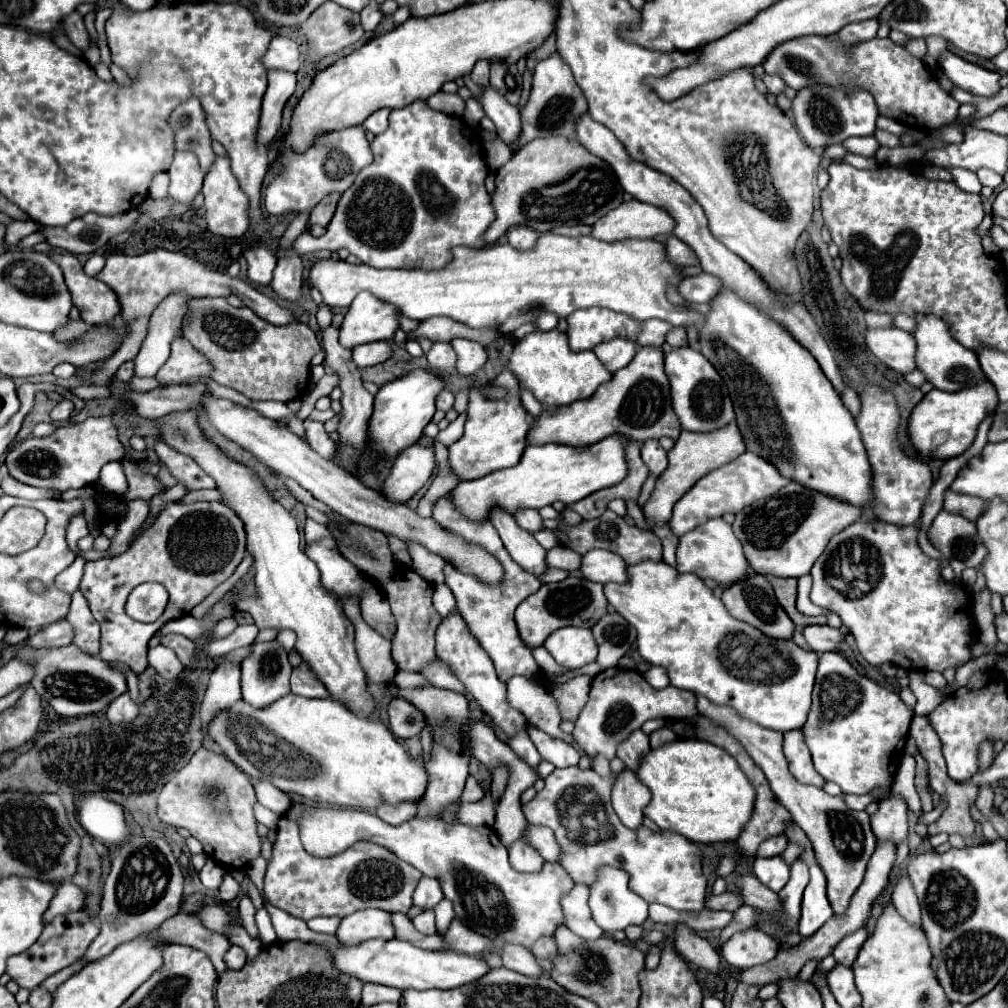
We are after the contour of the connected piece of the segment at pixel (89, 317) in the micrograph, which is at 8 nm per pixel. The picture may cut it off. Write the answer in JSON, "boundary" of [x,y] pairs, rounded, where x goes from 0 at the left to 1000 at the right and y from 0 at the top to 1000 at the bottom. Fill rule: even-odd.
{"boundary":[[[51,251],[49,255],[61,265],[72,303],[80,311],[80,318],[86,318],[86,322],[106,320],[120,309],[112,287],[98,277],[86,275],[82,271],[82,263],[76,259],[74,253]]]}

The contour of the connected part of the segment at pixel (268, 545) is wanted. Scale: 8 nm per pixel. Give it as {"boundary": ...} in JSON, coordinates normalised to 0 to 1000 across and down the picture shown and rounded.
{"boundary":[[[186,406],[168,410],[166,414],[154,416],[154,422],[168,443],[191,453],[197,463],[213,475],[215,487],[221,491],[221,499],[225,499],[225,503],[229,503],[243,521],[245,547],[251,551],[251,563],[255,566],[255,590],[245,596],[237,596],[235,604],[245,606],[257,624],[291,624],[295,628],[293,644],[301,656],[307,658],[316,676],[320,676],[328,691],[336,693],[352,707],[366,709],[372,697],[364,688],[362,666],[352,648],[350,618],[342,612],[336,594],[328,586],[320,584],[314,561],[299,545],[299,533],[289,509],[269,493],[263,479],[249,463],[235,459],[203,434],[195,418],[195,408]]]}

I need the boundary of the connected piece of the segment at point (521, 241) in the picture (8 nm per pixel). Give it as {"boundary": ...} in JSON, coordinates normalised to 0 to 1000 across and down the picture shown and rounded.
{"boundary":[[[509,225],[505,231],[503,231],[503,237],[505,237],[505,243],[509,247],[515,247],[515,249],[523,249],[523,247],[529,247],[531,245],[531,239],[533,239],[533,231],[525,225]]]}

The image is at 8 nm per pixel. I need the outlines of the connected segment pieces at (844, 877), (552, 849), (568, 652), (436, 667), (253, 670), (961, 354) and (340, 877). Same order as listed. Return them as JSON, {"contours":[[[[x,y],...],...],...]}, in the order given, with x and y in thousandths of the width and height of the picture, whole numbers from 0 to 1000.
{"contours":[[[[691,691],[691,703],[695,709],[705,711],[713,719],[717,719],[729,733],[733,733],[735,739],[745,749],[745,753],[757,763],[757,767],[765,779],[765,785],[769,787],[773,797],[785,805],[787,814],[801,826],[803,834],[807,836],[809,852],[820,870],[820,890],[826,900],[826,906],[830,906],[830,908],[836,906],[842,898],[844,888],[856,874],[860,854],[866,848],[866,842],[870,836],[868,826],[862,818],[862,809],[858,805],[842,803],[836,795],[836,789],[826,791],[826,789],[820,789],[813,781],[805,781],[805,779],[797,779],[797,777],[789,775],[781,763],[781,755],[779,755],[779,749],[775,743],[777,727],[759,723],[741,713],[735,713],[727,703],[707,699],[699,691]]],[[[523,818],[519,830],[525,832],[525,836],[537,846],[537,850],[539,850],[541,854],[549,854],[549,856],[555,854],[557,842],[555,842],[555,836],[551,834],[551,828],[547,826],[547,822]]],[[[580,622],[553,624],[543,632],[539,642],[563,664],[576,664],[592,652],[592,636],[586,624]]],[[[432,654],[428,656],[428,660],[422,660],[420,666],[416,666],[428,680],[434,680],[434,682],[439,682],[439,684],[447,684],[447,686],[453,686],[453,688],[459,688],[463,689],[463,684],[459,684],[459,678],[451,672],[451,668],[443,666],[443,662],[439,660],[439,656]]],[[[253,638],[247,652],[239,658],[239,684],[241,684],[241,695],[245,695],[253,703],[261,703],[263,699],[273,697],[277,691],[283,691],[289,688],[287,684],[287,672],[289,672],[289,660],[285,656],[285,646],[275,638]]],[[[918,313],[910,316],[910,326],[906,330],[910,338],[910,364],[920,372],[920,376],[934,388],[949,388],[959,386],[963,382],[969,382],[977,376],[969,352],[955,342],[951,342],[943,332],[938,318],[926,313]]],[[[293,799],[275,816],[275,832],[271,836],[271,848],[265,858],[261,886],[271,900],[285,904],[291,910],[307,914],[316,908],[344,910],[356,902],[374,900],[386,906],[400,906],[410,900],[410,884],[418,872],[418,864],[410,858],[398,854],[386,842],[366,834],[354,834],[348,842],[334,846],[330,850],[311,850],[307,848],[297,830],[297,807],[303,801]]]]}

